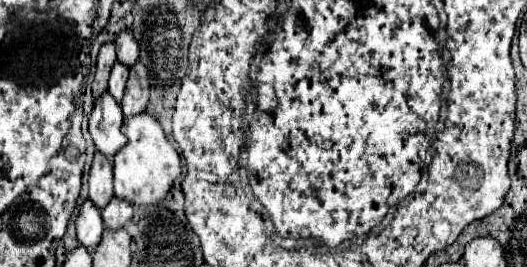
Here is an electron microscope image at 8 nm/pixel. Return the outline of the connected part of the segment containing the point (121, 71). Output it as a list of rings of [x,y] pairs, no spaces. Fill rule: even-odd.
[[[117,61],[117,63],[113,65],[111,77],[109,77],[109,93],[111,93],[111,97],[115,97],[115,101],[121,101],[121,99],[123,99],[127,75],[129,75],[129,69]]]

